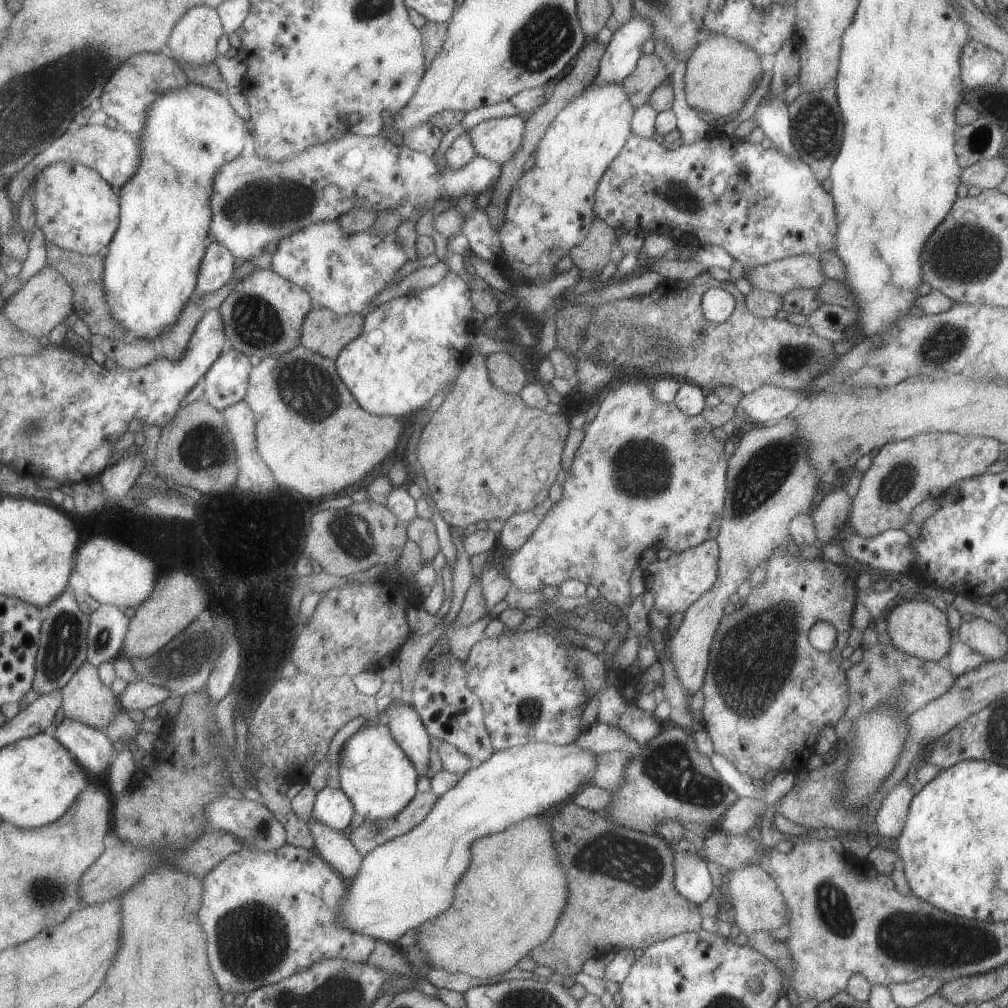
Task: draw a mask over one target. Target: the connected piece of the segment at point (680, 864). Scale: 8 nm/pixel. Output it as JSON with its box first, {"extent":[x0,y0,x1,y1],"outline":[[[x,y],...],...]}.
{"extent":[672,849,714,904],"outline":[[[693,849],[672,853],[675,890],[689,902],[701,904],[714,890],[703,859]]]}

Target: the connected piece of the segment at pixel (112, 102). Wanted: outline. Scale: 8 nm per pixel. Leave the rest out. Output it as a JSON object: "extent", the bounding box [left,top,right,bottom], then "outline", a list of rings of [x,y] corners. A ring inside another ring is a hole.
{"extent":[101,51,189,136],"outline":[[[166,51],[135,53],[123,62],[106,84],[101,98],[101,108],[107,116],[117,120],[119,127],[135,136],[141,136],[146,127],[148,110],[154,102],[169,89],[184,87],[189,82],[183,67]]]}

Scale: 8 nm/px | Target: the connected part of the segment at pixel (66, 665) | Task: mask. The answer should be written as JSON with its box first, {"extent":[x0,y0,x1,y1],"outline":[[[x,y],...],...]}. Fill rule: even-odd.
{"extent":[34,587,90,696],"outline":[[[73,587],[64,590],[51,604],[44,609],[42,637],[36,658],[36,679],[34,688],[38,696],[48,695],[56,690],[63,690],[77,671],[88,661],[88,642],[90,616],[75,600]]]}

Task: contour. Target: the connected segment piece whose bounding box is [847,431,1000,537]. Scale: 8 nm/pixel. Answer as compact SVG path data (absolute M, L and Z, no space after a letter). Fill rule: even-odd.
M935 431L916 434L915 436L900 441L889 441L888 443L885 443L880 447L879 452L873 456L869 467L861 477L858 491L852 498L852 503L850 504L850 513L847 518L848 525L853 528L858 535L862 535L863 537L875 536L887 529L901 529L903 524L910 521L910 512L915 505L918 505L920 502L926 501L927 499L937 498L939 495L945 493L950 486L955 485L957 481L960 481L965 477L974 477L981 473L985 473L986 468L991 466L995 461L997 461L997 458L999 458L999 443L1000 442L998 440L991 437L964 437L959 433L938 433Z

